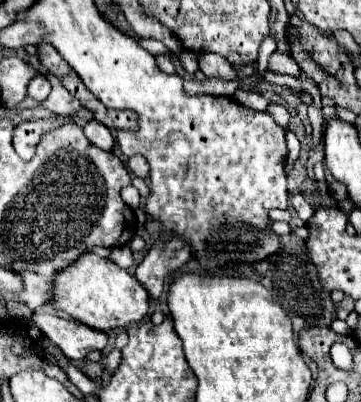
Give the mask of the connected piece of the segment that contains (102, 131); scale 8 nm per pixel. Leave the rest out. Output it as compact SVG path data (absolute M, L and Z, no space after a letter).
M89 120L89 122L85 124L83 132L85 132L87 140L89 140L93 146L97 146L97 148L101 148L101 150L111 150L111 148L113 148L113 136L111 136L111 132L109 132L103 124L99 124L99 122L95 122L95 120Z

